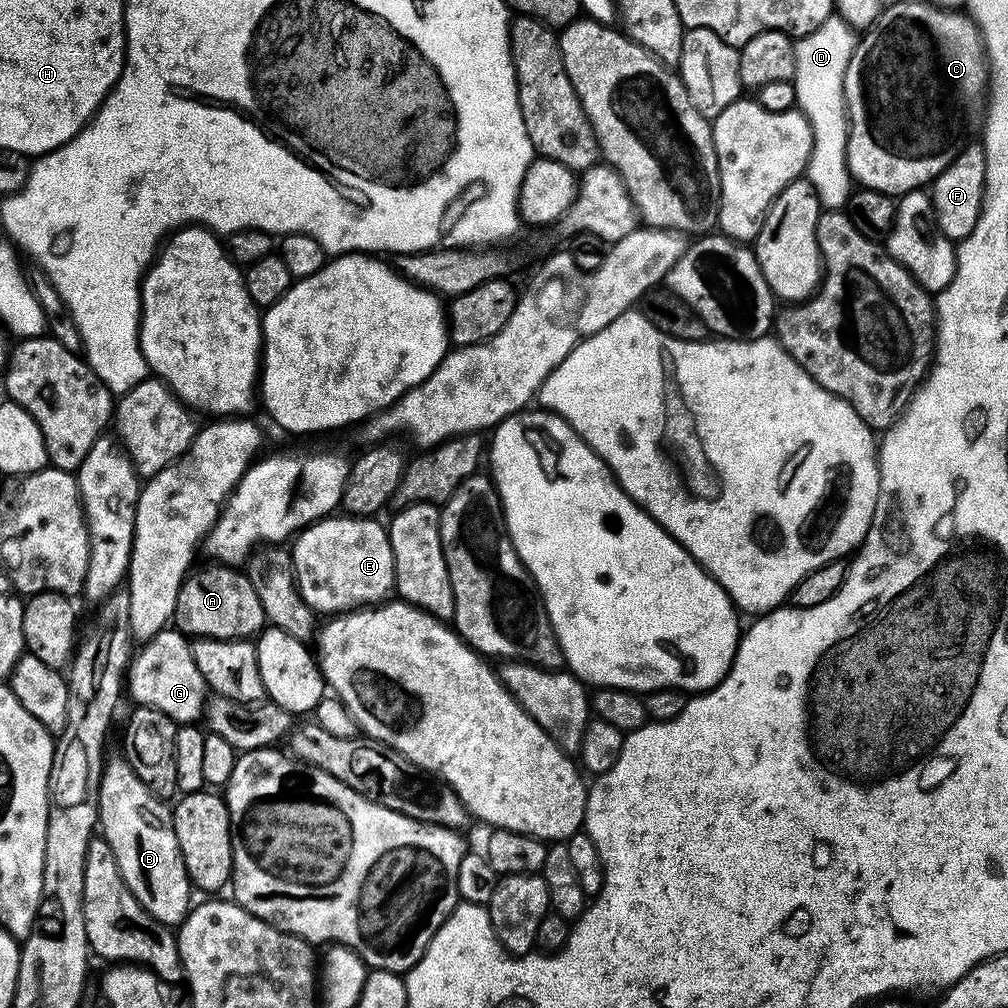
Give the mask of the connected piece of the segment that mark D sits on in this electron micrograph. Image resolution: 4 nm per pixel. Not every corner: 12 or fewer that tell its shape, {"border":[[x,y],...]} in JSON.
{"border":[[833,14],[795,41],[792,85],[810,122],[804,178],[825,211],[852,193],[846,68],[858,43]]}

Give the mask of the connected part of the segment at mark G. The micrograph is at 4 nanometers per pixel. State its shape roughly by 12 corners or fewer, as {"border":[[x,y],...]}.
{"border":[[167,628],[143,643],[132,700],[179,725],[208,697],[189,639]]}

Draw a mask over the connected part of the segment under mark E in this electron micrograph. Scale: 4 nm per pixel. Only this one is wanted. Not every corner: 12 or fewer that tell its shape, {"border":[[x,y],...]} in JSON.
{"border":[[333,514],[295,537],[309,601],[379,606],[396,587],[378,520]]}

